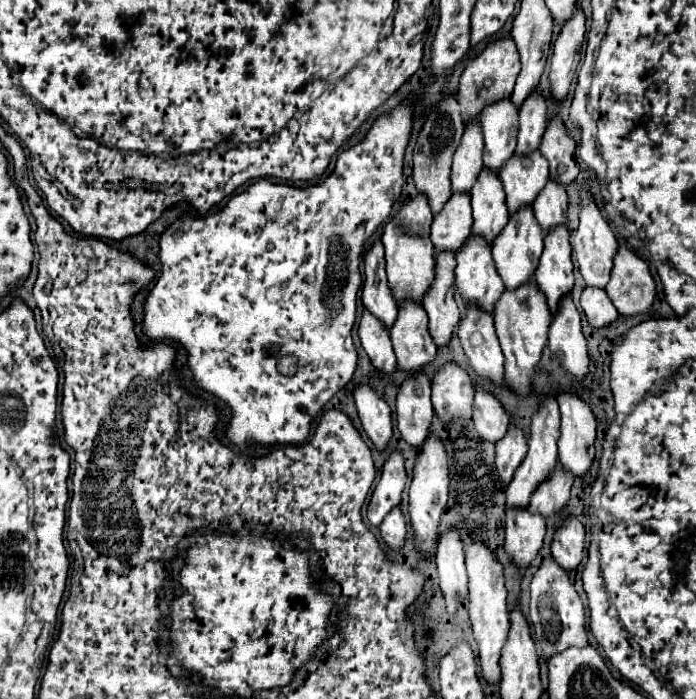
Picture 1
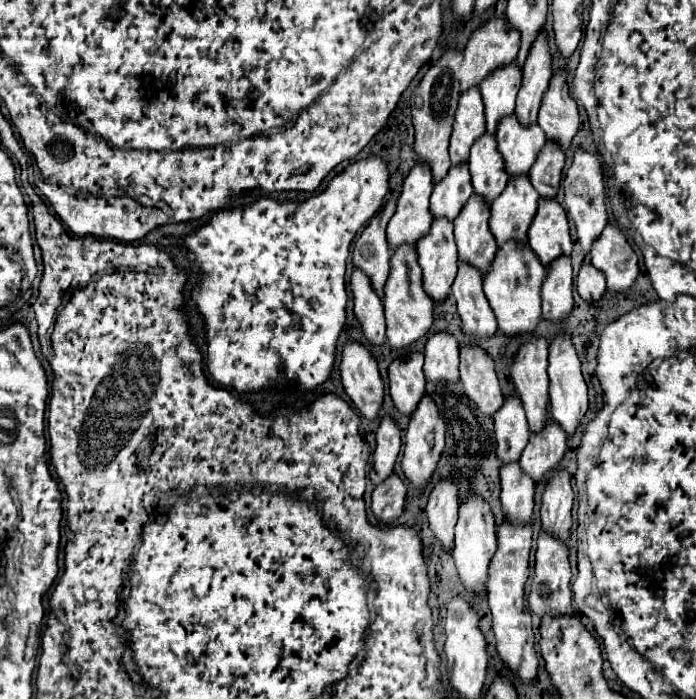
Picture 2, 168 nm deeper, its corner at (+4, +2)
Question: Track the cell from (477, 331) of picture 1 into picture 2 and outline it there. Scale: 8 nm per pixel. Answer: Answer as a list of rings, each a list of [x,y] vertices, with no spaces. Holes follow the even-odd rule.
[[[459,265],[453,283],[453,297],[463,321],[463,331],[469,339],[491,337],[495,333],[497,319],[483,293],[483,277],[473,265]]]

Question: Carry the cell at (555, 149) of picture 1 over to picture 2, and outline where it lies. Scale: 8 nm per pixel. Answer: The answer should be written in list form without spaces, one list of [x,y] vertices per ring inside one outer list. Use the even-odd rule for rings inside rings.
[[[561,67],[561,71],[557,71],[551,77],[551,83],[545,91],[545,97],[539,109],[537,123],[545,131],[547,139],[557,141],[563,149],[569,147],[573,135],[577,133],[579,113],[577,113],[577,103],[569,95],[565,67]]]

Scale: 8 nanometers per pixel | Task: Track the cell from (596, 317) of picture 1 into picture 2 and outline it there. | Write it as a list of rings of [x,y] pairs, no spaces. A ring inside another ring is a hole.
[[[583,263],[581,271],[577,275],[577,291],[587,301],[601,299],[601,295],[605,291],[605,275],[591,263]]]

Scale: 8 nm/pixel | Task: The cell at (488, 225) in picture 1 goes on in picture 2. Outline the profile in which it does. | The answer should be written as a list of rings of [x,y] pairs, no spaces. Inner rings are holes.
[[[483,133],[473,143],[469,169],[475,193],[483,195],[489,203],[501,195],[509,181],[509,175],[505,173],[505,161],[501,161],[501,153],[497,153],[495,133]]]

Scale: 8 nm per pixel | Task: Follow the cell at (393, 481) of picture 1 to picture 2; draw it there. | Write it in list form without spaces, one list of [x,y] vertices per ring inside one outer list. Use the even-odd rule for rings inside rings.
[[[383,417],[375,431],[377,447],[373,451],[373,469],[369,473],[373,485],[383,483],[391,473],[401,451],[401,431],[391,417]]]

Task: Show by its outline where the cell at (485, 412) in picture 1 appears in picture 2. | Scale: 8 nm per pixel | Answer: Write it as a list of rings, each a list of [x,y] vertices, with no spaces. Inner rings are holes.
[[[459,347],[459,373],[465,385],[467,397],[479,407],[479,411],[493,415],[503,405],[503,393],[495,375],[495,363],[481,347]]]

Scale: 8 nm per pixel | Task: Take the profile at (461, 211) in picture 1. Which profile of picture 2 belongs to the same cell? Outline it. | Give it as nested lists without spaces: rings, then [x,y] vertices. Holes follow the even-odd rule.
[[[467,163],[451,165],[449,173],[435,183],[435,189],[431,195],[433,217],[447,217],[453,221],[471,195],[473,195],[473,187],[469,181]]]

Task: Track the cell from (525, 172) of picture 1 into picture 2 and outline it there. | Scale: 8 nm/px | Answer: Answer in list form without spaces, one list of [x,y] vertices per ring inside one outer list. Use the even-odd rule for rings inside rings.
[[[505,117],[505,121],[501,121],[497,129],[497,143],[501,155],[505,157],[507,173],[527,175],[541,147],[545,145],[545,133],[541,133],[541,127],[537,123],[525,129],[525,125],[517,121],[517,117]]]

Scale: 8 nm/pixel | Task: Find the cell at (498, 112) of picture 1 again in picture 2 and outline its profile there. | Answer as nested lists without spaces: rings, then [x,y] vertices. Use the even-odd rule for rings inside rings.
[[[517,59],[505,65],[505,69],[495,69],[489,73],[479,87],[485,103],[487,131],[495,133],[499,119],[511,115],[515,109],[515,97],[521,87],[521,67],[517,65]]]

